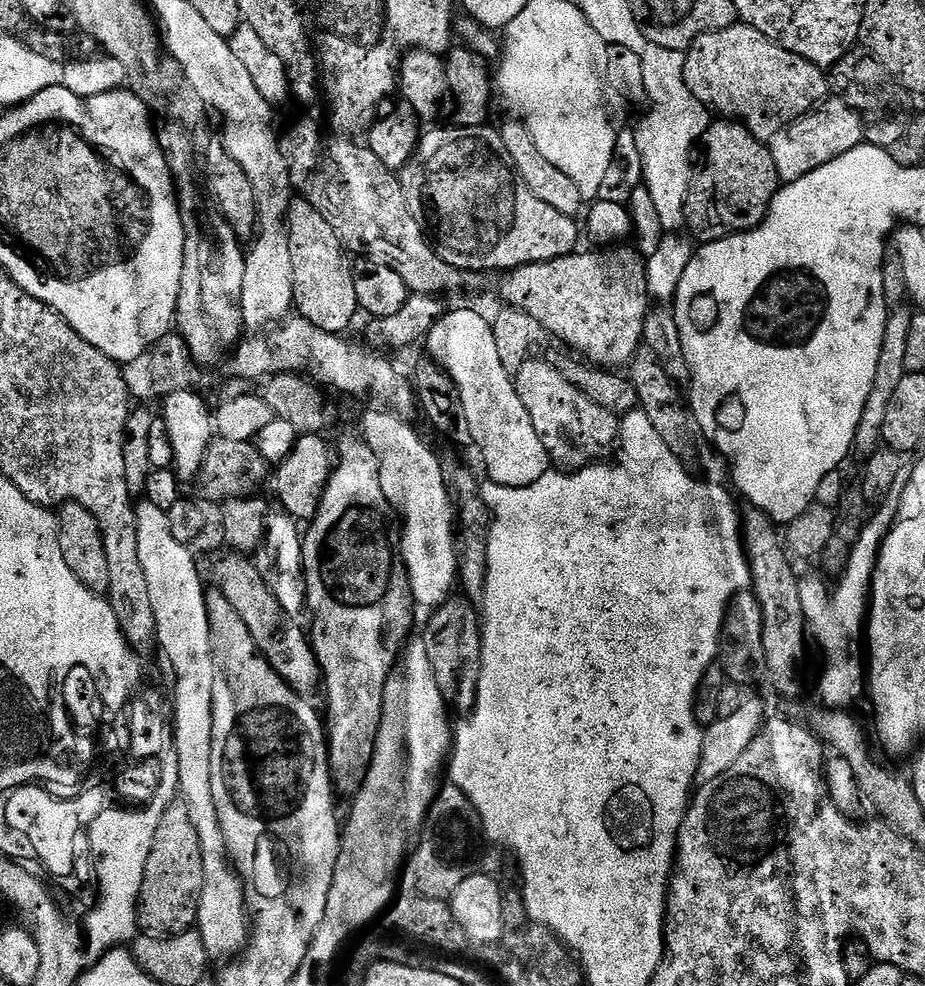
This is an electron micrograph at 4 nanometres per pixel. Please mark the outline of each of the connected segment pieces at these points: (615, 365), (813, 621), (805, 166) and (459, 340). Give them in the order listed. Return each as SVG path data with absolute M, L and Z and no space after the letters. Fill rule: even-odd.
M612 246L607 250L592 251L577 250L571 256L543 260L541 264L523 264L520 268L505 271L499 277L500 296L507 307L521 308L537 329L545 328L550 335L569 344L564 346L579 354L587 363L609 370L620 370L631 364L637 350L644 344L643 328L650 311L646 260L632 246Z
M889 498L871 513L868 524L862 530L860 539L852 547L852 557L844 567L836 589L830 592L825 582L818 576L804 576L801 579L799 593L802 597L804 617L808 620L811 637L820 646L824 658L824 673L820 676L820 696L832 710L840 710L852 706L860 695L866 692L866 668L860 665L856 656L848 656L856 648L856 639L861 639L862 629L866 624L866 613L870 608L870 585L876 569L876 557L880 555L880 547L888 537L888 532L896 522L895 499Z
M835 98L825 99L815 108L799 116L792 124L786 125L770 141L774 166L778 166L781 181L806 178L818 166L826 166L826 162L834 162L842 154L854 150L859 144L865 143L864 121L860 114L850 106Z
M472 308L445 311L426 337L427 344L427 355L435 360L438 366L442 366L456 383L462 406L466 410L467 421L470 422L470 431L478 442L480 456L488 467L487 479L507 488L525 488L538 482L542 474L550 471L548 451L546 446L542 446L538 430L534 430L534 422L530 422L530 413L526 411L526 406L522 406L522 398L518 398L514 376L506 372L506 367L502 366L501 359L498 358L497 343L494 342L494 330L489 317L479 316Z

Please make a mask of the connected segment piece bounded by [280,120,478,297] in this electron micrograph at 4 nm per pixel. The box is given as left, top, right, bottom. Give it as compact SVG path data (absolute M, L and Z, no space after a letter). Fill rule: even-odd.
M304 120L294 125L288 133L283 133L280 149L282 158L286 158L293 189L303 200L310 202L310 206L314 206L314 210L318 210L326 222L330 222L330 227L334 229L334 234L338 234L345 249L352 254L357 252L357 257L371 257L398 270L398 274L402 274L402 282L406 282L412 294L443 297L444 292L456 292L460 287L474 287L478 280L477 273L450 266L437 254L432 241L424 235L422 226L418 226L414 214L410 214L410 206L406 206L406 194L400 185L399 175L393 169L382 166L382 161L363 143L352 138L332 139L336 140L324 140L323 130L314 121Z

